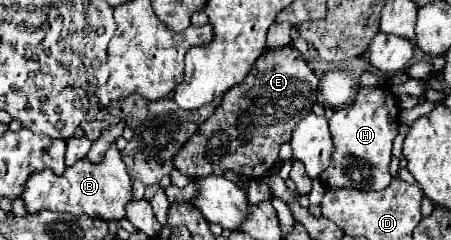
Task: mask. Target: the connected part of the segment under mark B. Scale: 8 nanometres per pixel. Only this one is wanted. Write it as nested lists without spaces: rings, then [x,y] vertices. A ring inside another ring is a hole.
[[[110,145],[102,163],[90,163],[88,159],[82,159],[82,161],[74,163],[72,167],[66,167],[66,171],[60,177],[56,177],[50,169],[34,171],[30,175],[30,179],[26,181],[22,199],[24,199],[26,211],[30,211],[30,213],[48,209],[48,211],[64,211],[64,213],[72,213],[72,215],[84,213],[94,219],[118,221],[126,215],[124,207],[130,201],[130,189],[132,189],[132,181],[130,181],[128,169],[126,169],[116,145]]]

